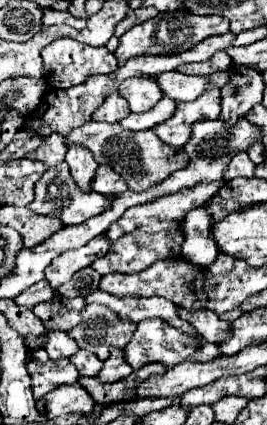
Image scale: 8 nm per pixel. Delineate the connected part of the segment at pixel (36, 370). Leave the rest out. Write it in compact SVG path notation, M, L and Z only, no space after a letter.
M42 348L28 352L26 368L28 368L28 374L32 376L32 390L36 400L40 400L56 386L78 382L78 370L68 358L52 360Z

